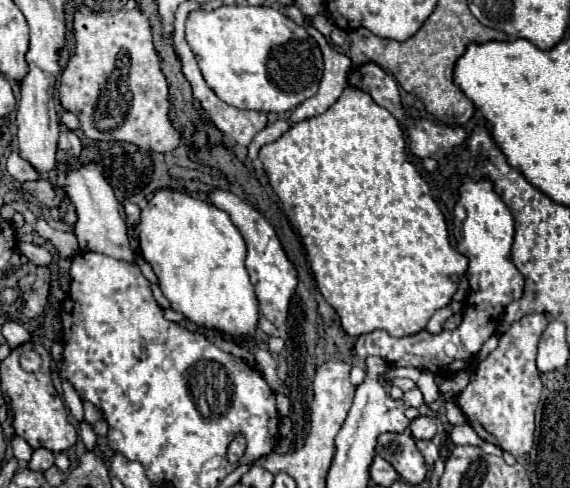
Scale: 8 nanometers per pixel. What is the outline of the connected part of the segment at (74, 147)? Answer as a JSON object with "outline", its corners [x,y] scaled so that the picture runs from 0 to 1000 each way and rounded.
{"outline":[[[105,256],[105,293],[102,293],[102,314],[98,314],[98,334],[102,338],[126,338],[144,314],[140,285],[130,268],[119,268],[112,256]]]}

